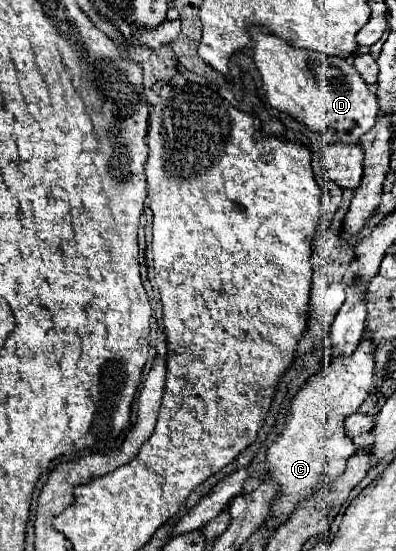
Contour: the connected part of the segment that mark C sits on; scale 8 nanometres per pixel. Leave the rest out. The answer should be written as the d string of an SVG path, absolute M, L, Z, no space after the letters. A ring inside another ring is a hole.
M362 334L360 344L358 344L358 348L354 350L352 356L334 358L330 368L322 370L318 376L308 380L304 384L304 388L296 394L296 398L290 406L288 422L282 428L280 436L274 440L274 444L268 448L268 458L266 458L266 464L268 464L266 480L276 480L276 484L280 484L280 498L274 500L272 510L270 510L270 518L276 518L278 526L288 520L288 514L294 512L298 502L306 500L314 492L314 488L324 487L332 480L336 480L340 476L340 472L344 472L346 460L356 452L352 438L344 430L344 420L346 420L346 416L358 412L360 404L370 394L372 376L374 376L374 368L376 368L376 356L374 354L376 354L376 346L372 344L372 338Z

